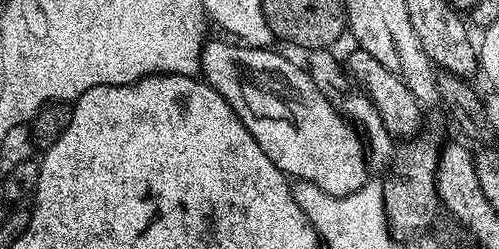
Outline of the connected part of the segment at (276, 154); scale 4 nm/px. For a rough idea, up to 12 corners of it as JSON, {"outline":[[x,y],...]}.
{"outline":[[212,38],[203,80],[285,176],[345,197],[363,140],[311,72]]}

